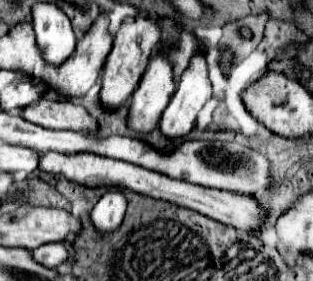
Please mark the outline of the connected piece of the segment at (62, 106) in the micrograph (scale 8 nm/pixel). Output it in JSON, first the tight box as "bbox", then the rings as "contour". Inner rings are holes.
{"bbox":[21,98,95,132],"contour":[[[41,98],[39,104],[23,108],[21,116],[37,126],[49,130],[73,130],[89,132],[95,130],[95,118],[77,102],[77,100],[59,100],[59,98]]]}

